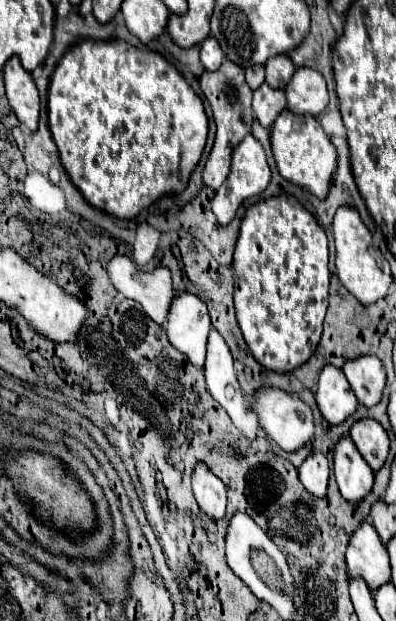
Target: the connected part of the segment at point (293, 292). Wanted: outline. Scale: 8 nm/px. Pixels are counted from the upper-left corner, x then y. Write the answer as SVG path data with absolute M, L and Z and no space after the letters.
M280 195L254 203L242 219L232 267L236 273L236 319L256 361L278 373L292 371L306 363L316 351L322 335L330 287L328 239L316 217L294 195Z

